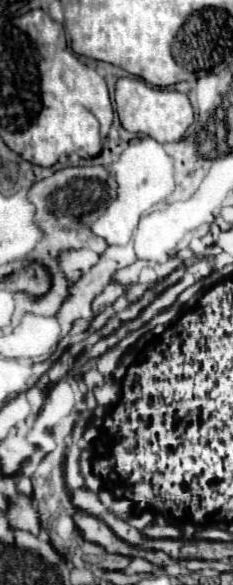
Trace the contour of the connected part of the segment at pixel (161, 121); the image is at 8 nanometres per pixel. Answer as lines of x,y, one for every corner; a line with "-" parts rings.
122,77
116,83
116,107
120,123
126,131
132,133
144,133
154,137
160,143
180,141
186,133
186,129
194,121
194,109
188,99
188,95
174,91
174,89
156,89
150,87
146,81
138,77

